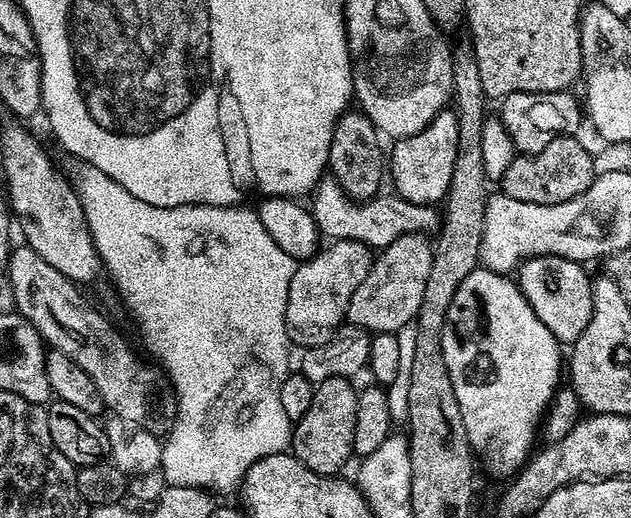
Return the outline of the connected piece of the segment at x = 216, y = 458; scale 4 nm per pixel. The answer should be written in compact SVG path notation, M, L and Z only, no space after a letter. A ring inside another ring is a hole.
M84 164L79 167L81 170L77 172L75 178L75 188L77 194L80 196L80 203L82 208L86 212L86 220L88 221L88 227L90 228L90 236L94 240L96 250L100 253L100 257L104 260L104 270L106 274L112 277L112 282L116 285L116 290L120 293L120 298L124 301L124 306L128 309L130 317L136 321L136 326L140 329L140 334L144 337L144 344L148 348L149 352L157 358L158 361L164 365L164 370L168 373L168 378L172 381L172 386L176 389L176 398L180 402L184 402L180 406L180 411L176 414L176 427L168 434L168 439L163 439L163 446L161 448L161 462L159 471L164 476L164 481L169 486L189 486L190 488L202 489L211 492L218 492L218 490L232 490L235 491L239 487L240 483L244 481L246 472L255 464L258 460L262 460L266 456L274 456L275 454L285 453L289 449L292 441L292 432L294 429L294 423L286 416L286 411L282 409L282 384L287 380L290 373L290 367L288 367L288 348L290 349L290 341L287 336L286 324L284 323L284 317L286 316L287 308L287 290L290 288L290 280L293 269L296 268L298 262L297 259L286 256L286 252L277 250L275 248L267 248L268 250L260 250L260 238L262 242L262 231L260 229L260 217L256 215L255 209L249 208L249 210L243 210L243 205L237 204L235 206L197 206L195 204L189 204L187 206L175 206L174 208L158 208L154 204L146 204L146 200L138 200L138 196L130 196L130 192L126 192L126 188L122 188L122 184L118 184L118 180L110 180L110 176L106 176L106 172L102 172L98 168Z

